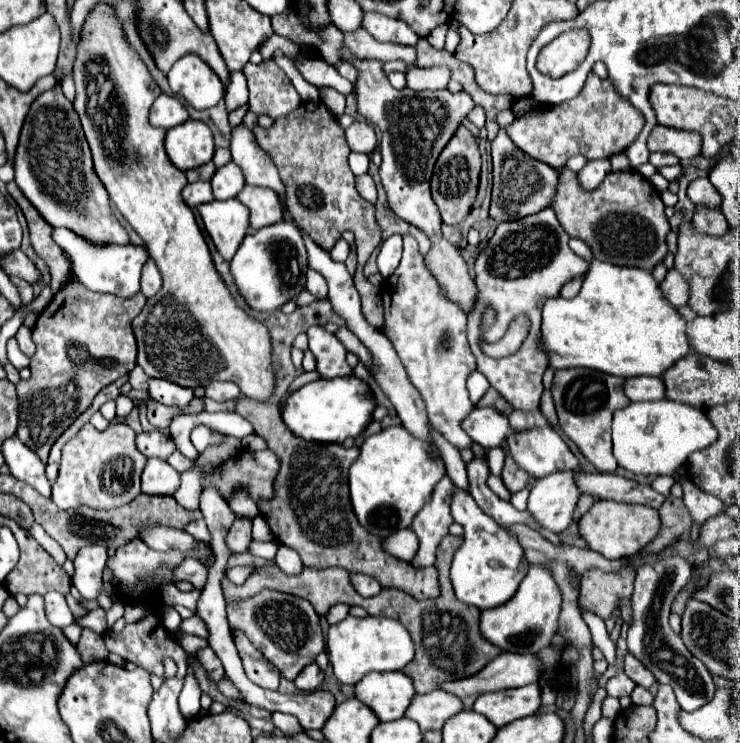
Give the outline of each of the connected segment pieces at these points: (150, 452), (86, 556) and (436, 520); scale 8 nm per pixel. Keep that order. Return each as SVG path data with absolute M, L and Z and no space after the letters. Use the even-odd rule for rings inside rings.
M152 430L152 432L140 432L136 436L136 446L138 450L146 456L146 458L168 458L176 446L172 442L172 438L166 434L166 432L160 432L160 430Z
M96 546L82 548L74 558L72 584L78 588L84 600L96 600L104 592L102 570L106 566L106 560L108 560L106 548Z
M446 476L436 484L430 500L414 516L410 528L416 532L420 542L418 552L410 562L414 568L426 568L434 564L436 548L442 542L442 538L448 536L448 528L454 522L448 508L450 496L452 496L452 480Z

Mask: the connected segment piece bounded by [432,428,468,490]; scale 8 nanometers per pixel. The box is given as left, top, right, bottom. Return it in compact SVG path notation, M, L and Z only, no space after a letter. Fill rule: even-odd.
M432 428L432 438L440 444L440 452L444 452L444 464L446 464L446 474L456 482L456 486L468 490L468 480L464 474L464 464L460 458L456 458L456 448L450 448L450 444Z

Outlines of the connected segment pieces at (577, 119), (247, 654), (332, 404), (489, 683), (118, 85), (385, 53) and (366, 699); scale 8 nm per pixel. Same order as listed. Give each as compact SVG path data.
M588 74L586 84L578 96L566 100L564 104L540 104L526 116L514 118L514 122L504 130L522 152L556 170L562 170L566 160L576 154L594 160L624 152L628 144L638 138L642 126L642 114L636 108L630 108L626 100L620 100L620 96L612 92L612 84L608 84L608 80Z
M236 630L232 634L234 634L234 644L238 648L238 654L240 654L244 670L246 670L246 676L260 688L278 690L280 672L262 656L260 650L254 648L254 644L248 640L248 636L242 630Z
M346 376L346 378L316 380L316 382L304 384L302 388L288 394L280 412L282 412L282 420L288 426L288 430L292 434L296 434L298 438L308 440L308 442L330 442L330 444L336 442L336 444L342 444L346 438L356 438L366 428L366 424L372 418L374 408L376 408L376 402L374 402L372 390L362 380L358 380L356 376Z
M502 652L500 656L496 656L490 664L486 664L484 670L480 670L474 676L462 678L462 680L452 680L452 682L442 682L438 688L444 692L450 692L454 696L458 696L464 704L466 710L472 708L472 704L476 702L478 696L486 694L486 692L496 692L496 690L506 690L506 688L518 688L518 686L526 686L538 680L538 660L534 654L512 654L512 652Z
M98 2L86 16L82 28L82 44L74 64L74 80L74 108L82 120L82 128L92 150L94 172L108 190L108 196L116 204L120 214L144 240L144 246L156 260L156 266L164 280L160 292L146 300L146 306L132 322L132 330L138 342L138 366L142 366L142 370L152 378L164 378L184 388L208 386L212 380L230 380L238 384L246 398L266 400L274 388L268 328L246 316L244 310L236 306L230 290L218 276L196 218L180 196L180 190L188 180L182 170L174 168L164 152L166 132L162 128L152 128L148 122L148 110L160 96L160 88L152 80L144 62L126 44L112 8L104 2Z
M364 28L356 30L354 34L346 34L344 42L350 48L350 52L360 60L380 60L380 62L402 60L406 62L408 68L416 64L416 50L412 46L376 42L372 36L368 36Z
M372 672L356 684L354 692L380 722L402 718L416 694L412 680L404 672Z

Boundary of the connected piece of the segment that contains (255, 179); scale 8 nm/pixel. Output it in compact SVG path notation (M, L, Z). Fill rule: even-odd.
M242 124L232 132L230 152L232 152L232 162L240 166L242 174L246 178L246 184L272 188L280 196L280 202L284 208L284 220L292 222L292 216L286 206L284 184L278 174L278 168L272 164L270 156L256 144L254 134L248 128L244 128Z

